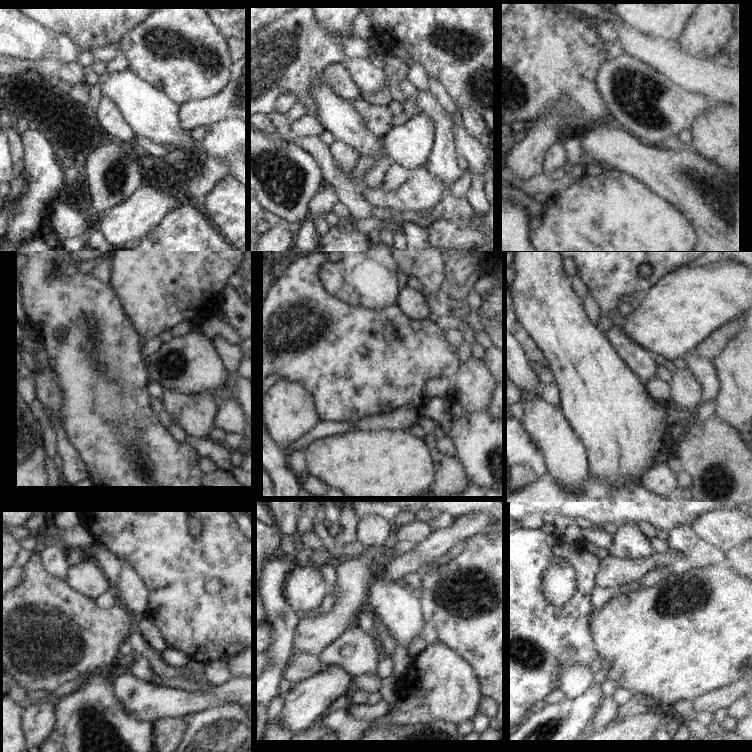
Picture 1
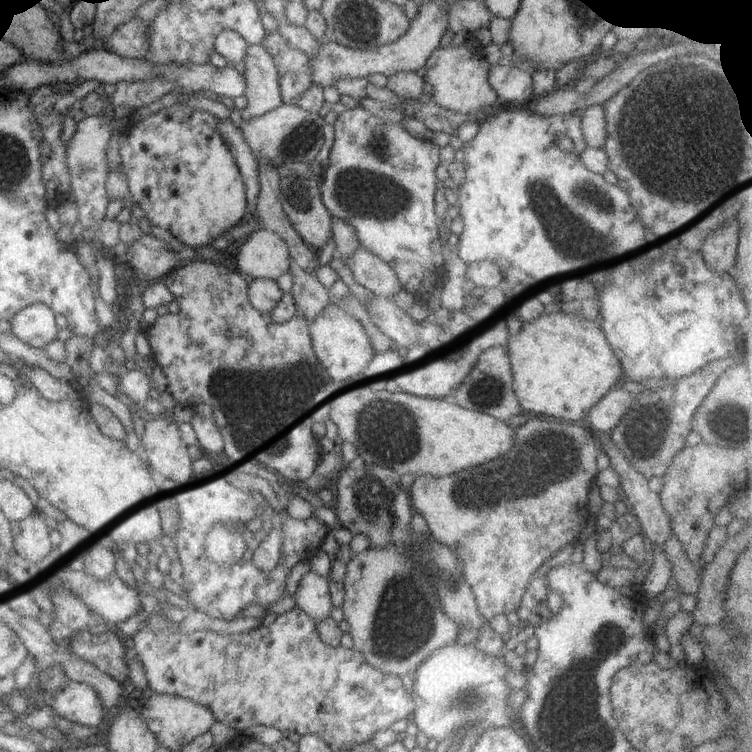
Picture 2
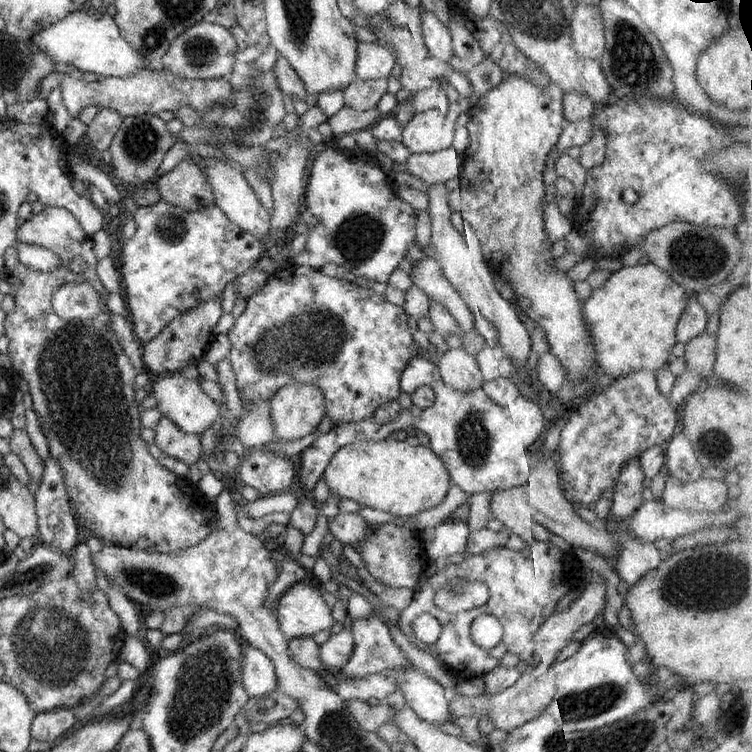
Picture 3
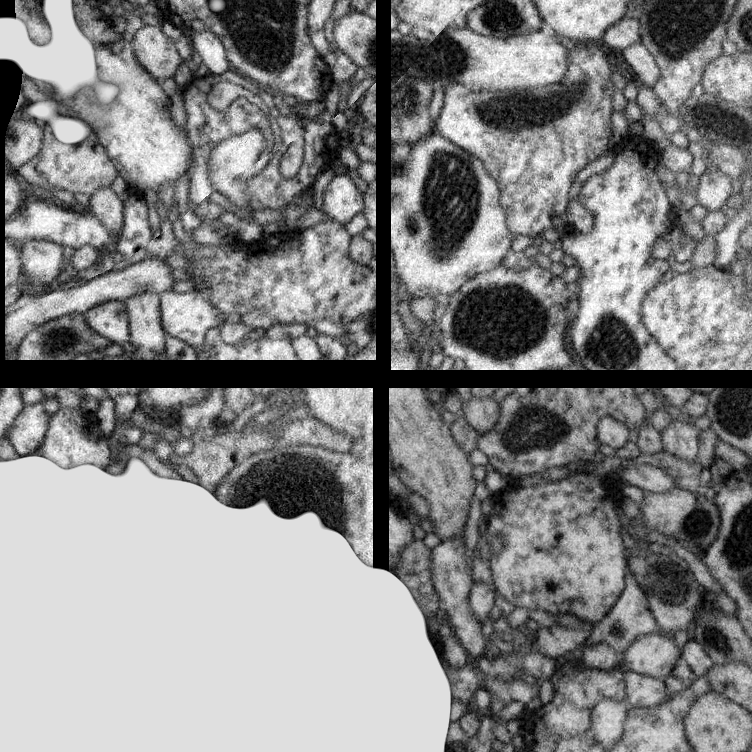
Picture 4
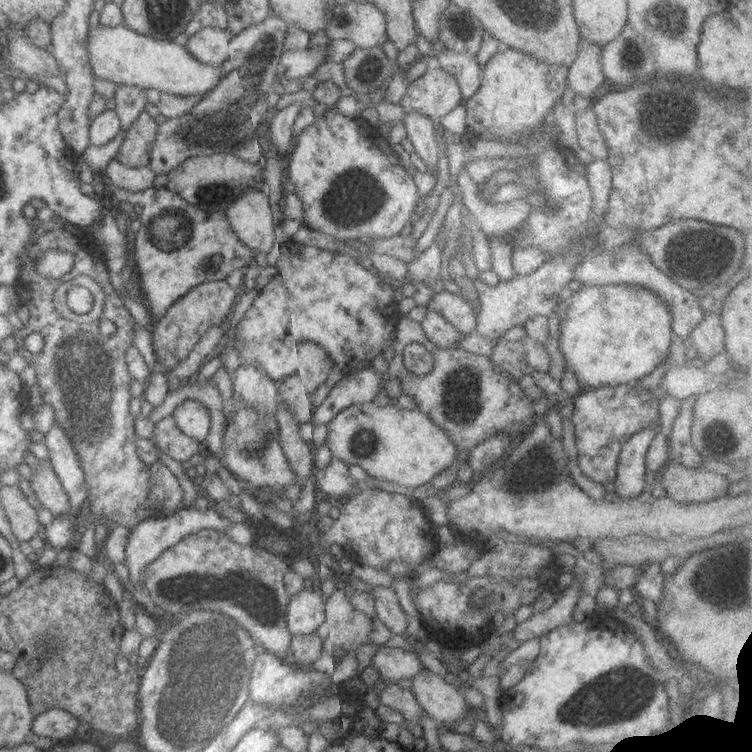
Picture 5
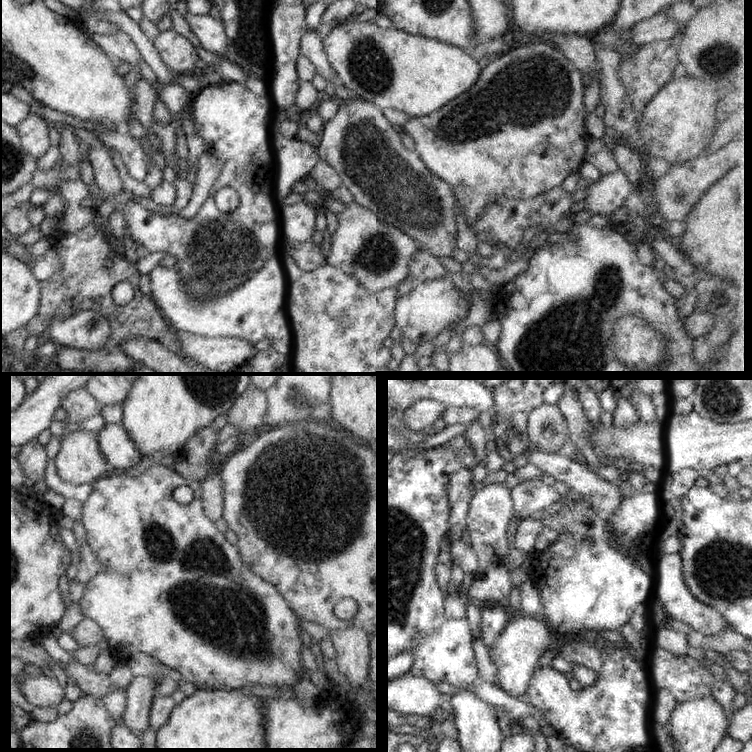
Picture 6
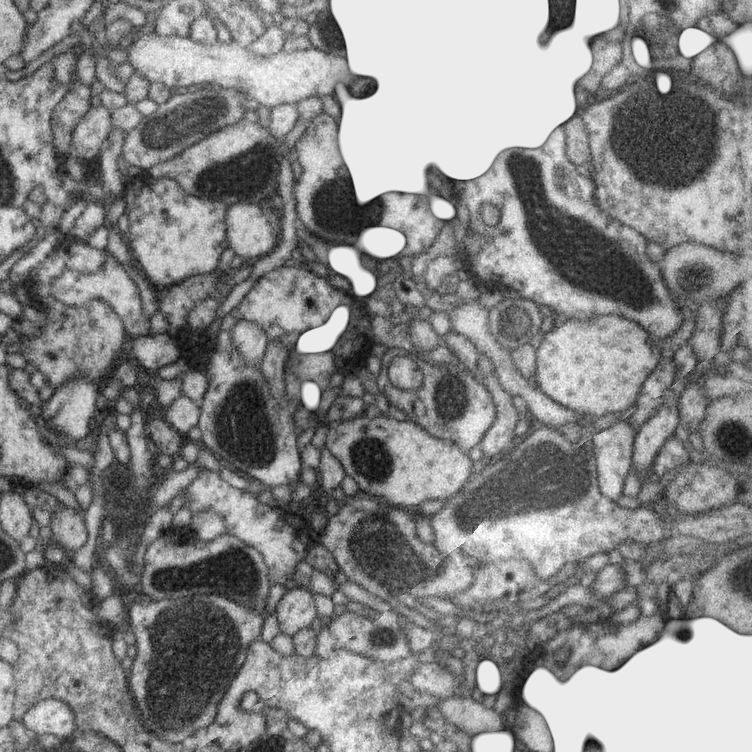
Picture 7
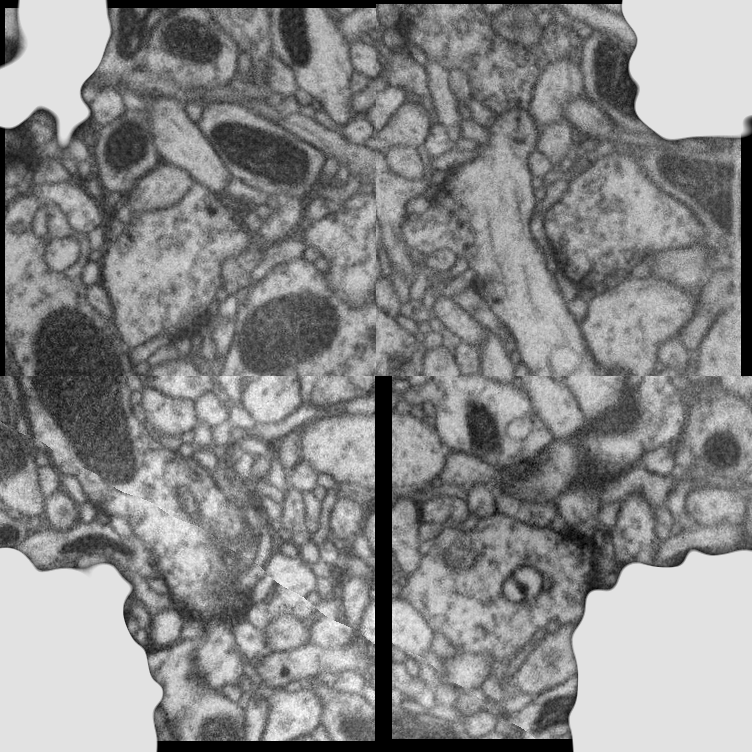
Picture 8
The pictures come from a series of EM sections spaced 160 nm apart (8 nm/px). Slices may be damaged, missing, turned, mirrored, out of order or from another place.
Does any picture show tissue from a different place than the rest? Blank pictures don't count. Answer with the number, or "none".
none

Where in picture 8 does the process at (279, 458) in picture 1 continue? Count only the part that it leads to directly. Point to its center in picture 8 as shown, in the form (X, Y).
(346, 359)

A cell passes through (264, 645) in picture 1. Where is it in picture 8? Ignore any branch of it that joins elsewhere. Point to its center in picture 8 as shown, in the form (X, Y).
(284, 633)

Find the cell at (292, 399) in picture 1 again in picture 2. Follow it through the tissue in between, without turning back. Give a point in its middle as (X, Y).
(341, 343)

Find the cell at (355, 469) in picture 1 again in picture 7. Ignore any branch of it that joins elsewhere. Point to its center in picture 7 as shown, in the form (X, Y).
(399, 461)

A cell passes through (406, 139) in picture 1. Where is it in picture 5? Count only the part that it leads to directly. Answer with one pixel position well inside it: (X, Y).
(436, 93)

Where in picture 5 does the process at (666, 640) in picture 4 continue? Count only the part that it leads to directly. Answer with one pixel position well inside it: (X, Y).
(251, 216)

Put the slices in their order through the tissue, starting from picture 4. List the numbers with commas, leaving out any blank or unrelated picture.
4, 2, 6, 7, 5, 3, 8, 1

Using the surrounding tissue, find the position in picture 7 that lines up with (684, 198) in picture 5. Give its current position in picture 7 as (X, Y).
(679, 218)

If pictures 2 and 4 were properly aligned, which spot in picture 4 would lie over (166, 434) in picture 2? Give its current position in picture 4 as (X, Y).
(155, 38)

